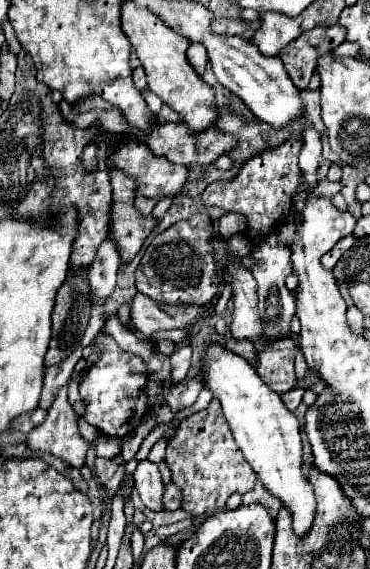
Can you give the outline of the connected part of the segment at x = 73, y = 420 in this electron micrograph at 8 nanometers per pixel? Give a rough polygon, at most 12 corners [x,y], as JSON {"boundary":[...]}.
{"boundary":[[61,386],[45,420],[29,432],[31,450],[81,468],[91,442]]}

